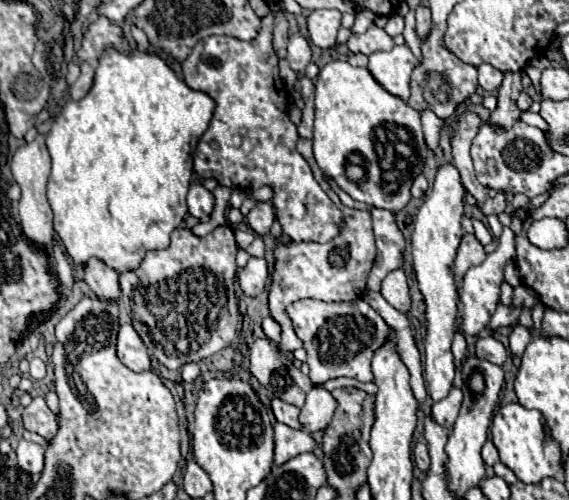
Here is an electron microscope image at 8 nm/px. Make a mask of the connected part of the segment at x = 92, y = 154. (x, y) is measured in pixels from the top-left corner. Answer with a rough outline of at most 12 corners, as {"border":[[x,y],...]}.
{"border":[[102,52],[46,136],[76,264],[134,270],[188,212],[216,104]]}

